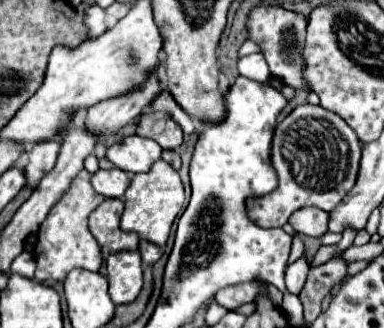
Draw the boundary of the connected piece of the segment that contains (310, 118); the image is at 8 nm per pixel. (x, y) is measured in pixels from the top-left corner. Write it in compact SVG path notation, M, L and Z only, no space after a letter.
M304 103L294 107L290 115L286 115L276 125L272 137L272 167L278 175L278 187L276 191L272 191L272 195L262 195L260 199L248 199L248 217L258 227L282 227L294 211L308 205L314 205L324 211L332 211L356 183L360 151L362 151L362 143L358 141L354 129L348 127L348 123L342 117L320 105Z

